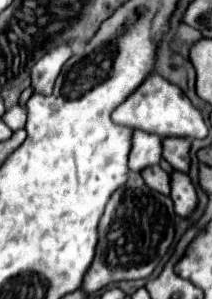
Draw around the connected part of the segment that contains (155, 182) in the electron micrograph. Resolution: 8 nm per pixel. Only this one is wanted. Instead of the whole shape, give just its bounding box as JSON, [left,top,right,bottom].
[141,167,171,195]

